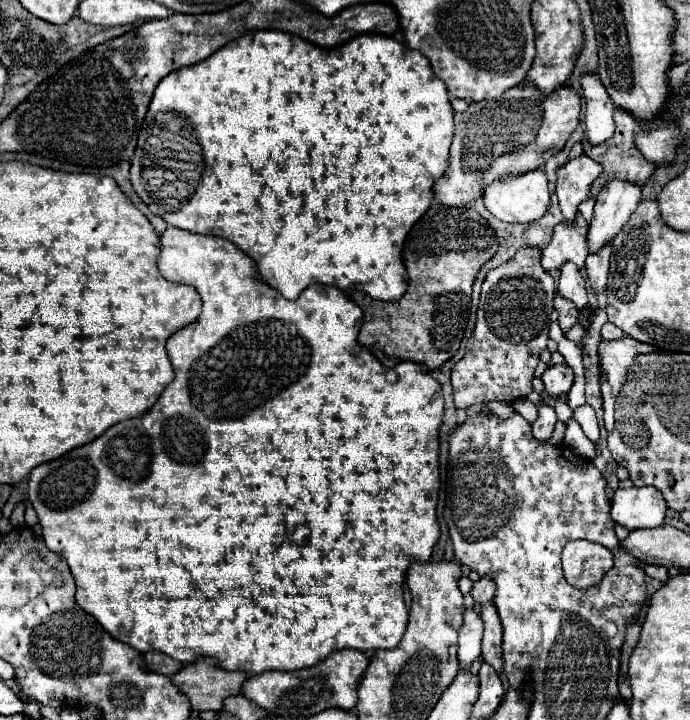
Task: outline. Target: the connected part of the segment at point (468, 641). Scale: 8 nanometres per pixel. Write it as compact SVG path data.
M474 611L464 613L464 625L460 629L458 661L460 667L470 667L482 653L482 619Z

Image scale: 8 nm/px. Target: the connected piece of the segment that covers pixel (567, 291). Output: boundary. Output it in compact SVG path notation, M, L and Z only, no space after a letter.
M564 263L560 267L560 279L558 279L558 293L570 299L578 309L584 309L588 305L586 297L586 279L580 273L574 263Z

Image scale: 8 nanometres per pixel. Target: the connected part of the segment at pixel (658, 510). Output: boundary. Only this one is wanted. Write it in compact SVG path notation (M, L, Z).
M654 487L616 489L612 503L612 519L626 529L660 527L666 519L666 499Z

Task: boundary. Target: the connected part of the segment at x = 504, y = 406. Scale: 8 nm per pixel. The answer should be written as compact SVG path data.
M486 401L486 403L482 403L484 407L488 407L496 417L510 417L510 413L514 413L514 409L512 409L512 405L510 403L506 403L506 401Z

